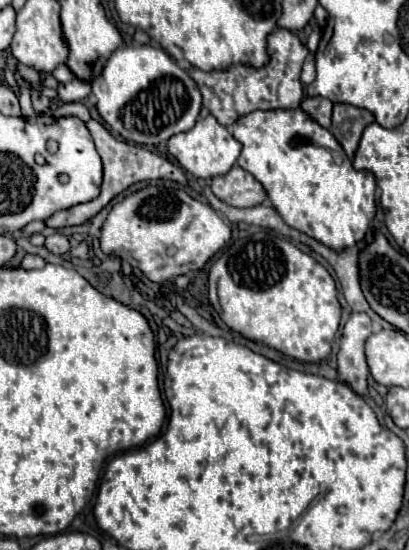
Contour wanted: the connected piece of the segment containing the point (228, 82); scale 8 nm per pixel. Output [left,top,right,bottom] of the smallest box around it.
[188,29,308,125]

